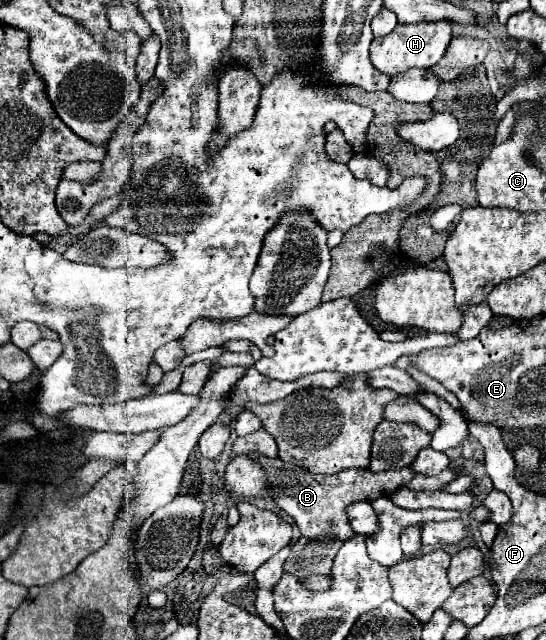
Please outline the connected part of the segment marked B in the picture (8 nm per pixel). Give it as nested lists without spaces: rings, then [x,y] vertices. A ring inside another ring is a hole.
[[[248,452],[248,458],[262,466],[266,472],[266,488],[272,494],[274,504],[294,518],[302,536],[292,546],[292,554],[284,562],[284,572],[304,578],[310,574],[330,574],[332,562],[340,550],[340,546],[354,534],[346,508],[354,502],[374,502],[380,496],[386,496],[388,490],[394,494],[402,486],[408,486],[414,478],[414,470],[410,466],[398,470],[370,472],[366,468],[348,468],[338,474],[314,474],[302,466],[284,462],[280,458],[260,456],[260,452]]]

